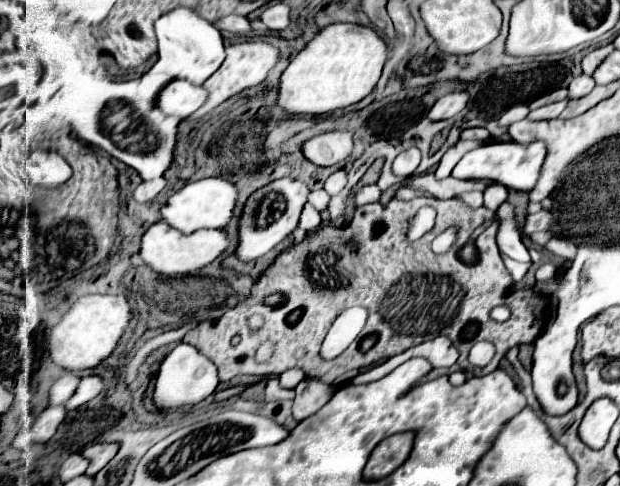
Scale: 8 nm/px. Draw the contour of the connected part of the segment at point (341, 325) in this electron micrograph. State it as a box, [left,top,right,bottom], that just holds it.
[320,306,368,360]

